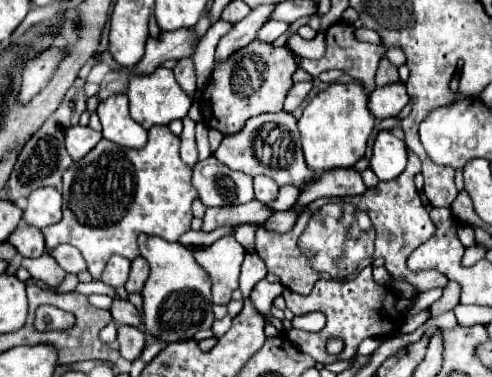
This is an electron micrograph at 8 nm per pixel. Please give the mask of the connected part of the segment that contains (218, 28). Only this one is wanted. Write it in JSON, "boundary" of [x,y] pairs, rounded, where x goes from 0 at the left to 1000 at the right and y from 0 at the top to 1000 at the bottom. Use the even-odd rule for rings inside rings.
{"boundary":[[[447,50],[407,103],[407,114],[402,114],[402,125],[390,146],[398,204],[402,204],[402,236],[415,236],[415,225],[423,220],[423,210],[431,199],[431,183],[435,183],[435,125],[443,119],[443,103],[451,93],[459,93],[459,82],[467,82],[467,72],[472,72],[472,61],[459,61],[459,56]]]}

